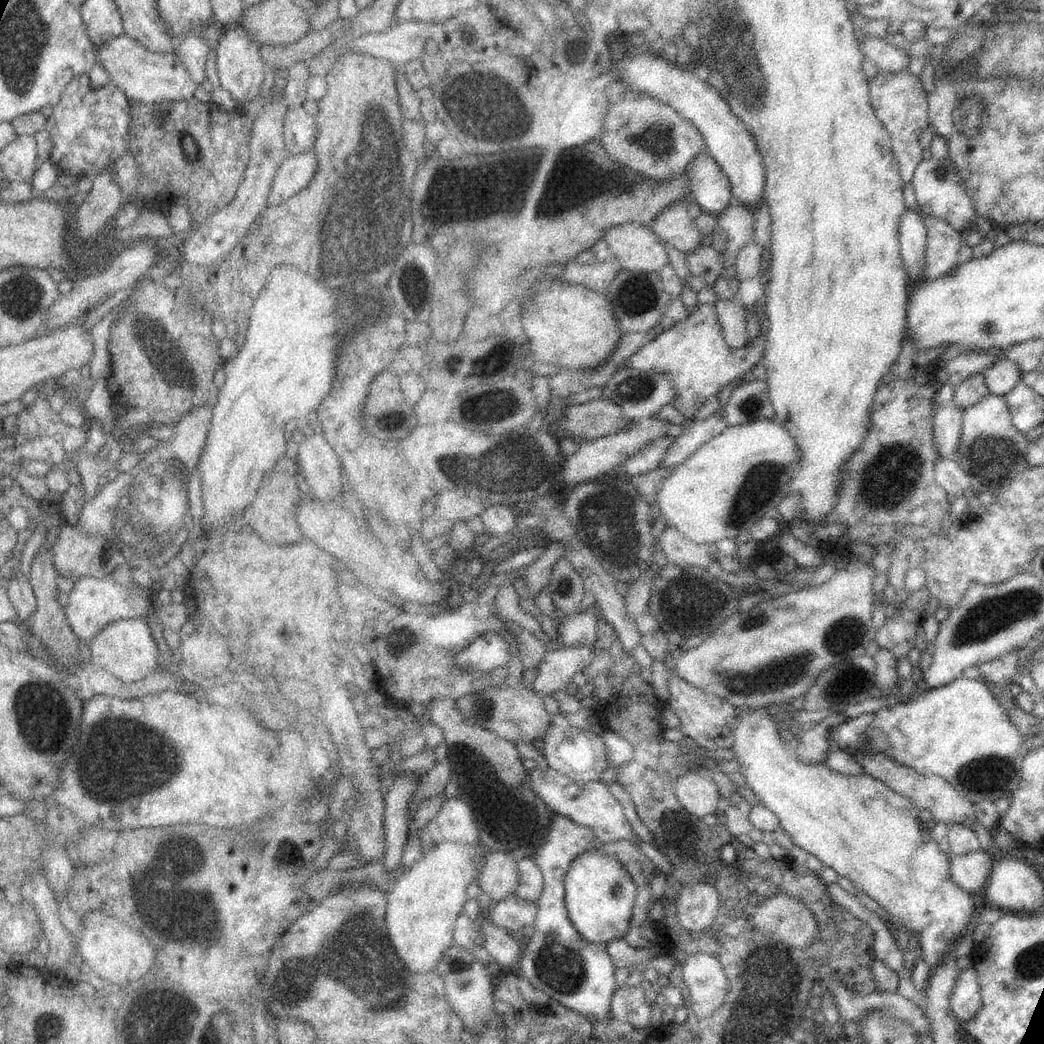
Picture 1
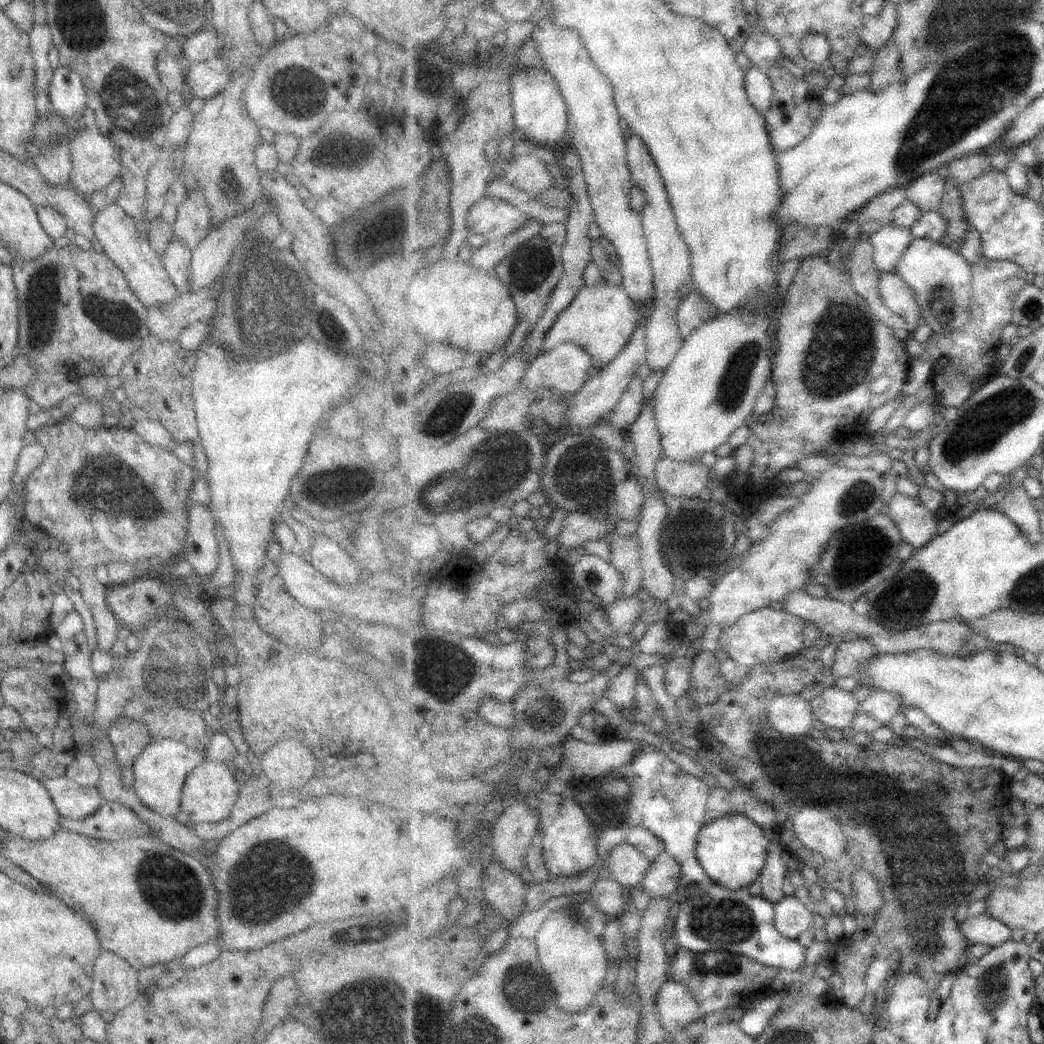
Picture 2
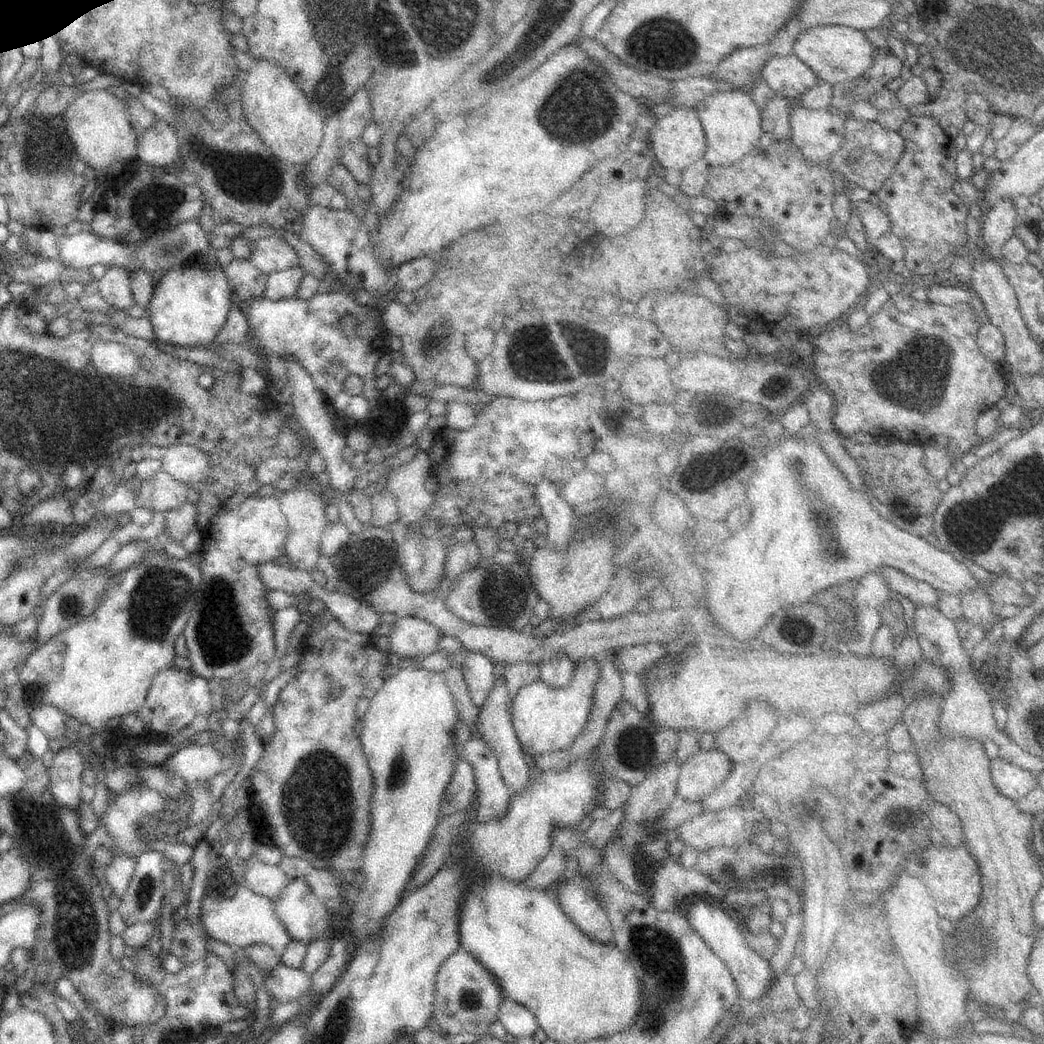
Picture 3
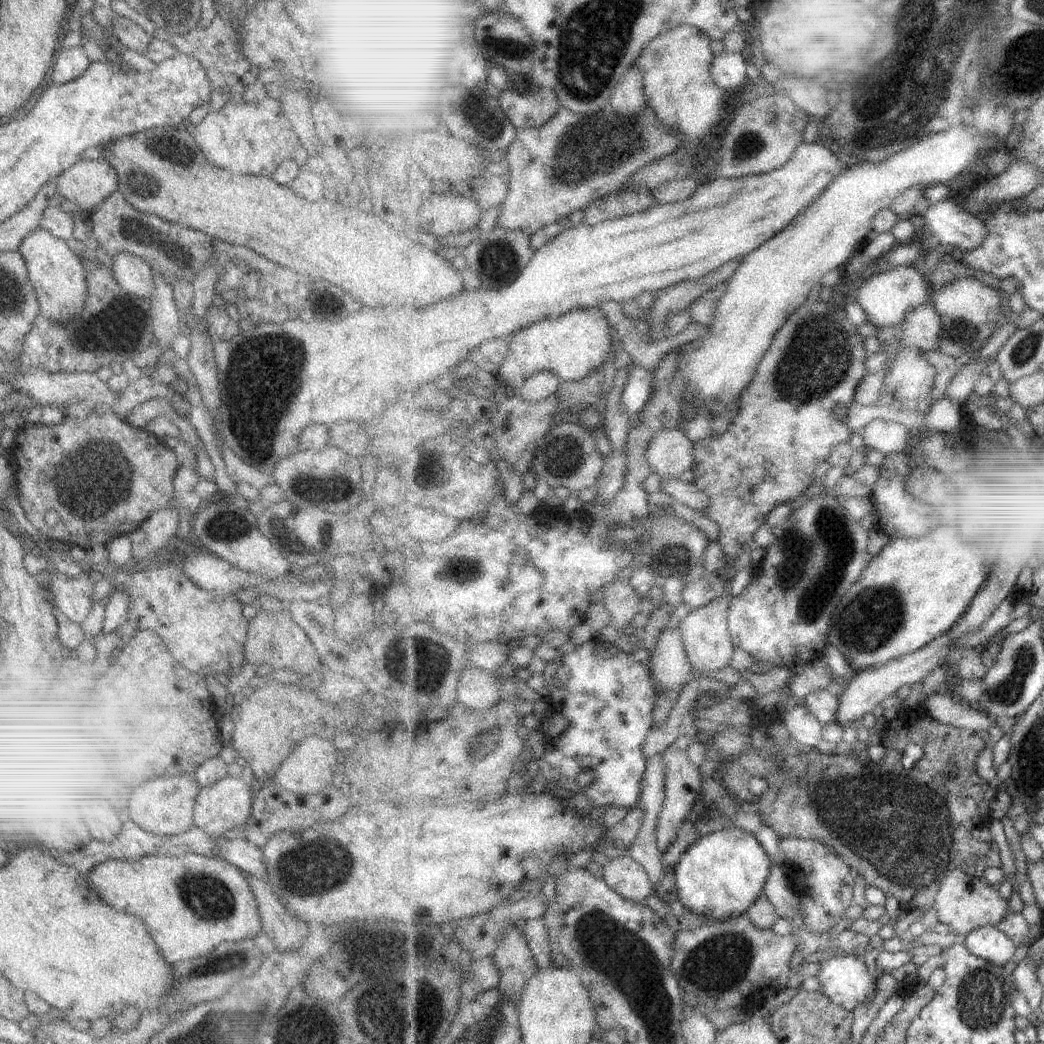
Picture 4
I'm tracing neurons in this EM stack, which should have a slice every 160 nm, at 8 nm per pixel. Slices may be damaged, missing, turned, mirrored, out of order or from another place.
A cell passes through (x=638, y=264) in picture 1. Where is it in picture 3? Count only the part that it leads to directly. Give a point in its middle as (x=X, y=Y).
(x=699, y=775)

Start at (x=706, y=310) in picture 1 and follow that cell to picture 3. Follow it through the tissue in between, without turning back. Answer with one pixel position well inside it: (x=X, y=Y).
(x=543, y=720)

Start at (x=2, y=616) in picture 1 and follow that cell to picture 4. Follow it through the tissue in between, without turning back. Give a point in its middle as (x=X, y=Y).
(x=102, y=823)

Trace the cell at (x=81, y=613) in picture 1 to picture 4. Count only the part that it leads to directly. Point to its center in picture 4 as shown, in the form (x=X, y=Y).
(x=163, y=805)

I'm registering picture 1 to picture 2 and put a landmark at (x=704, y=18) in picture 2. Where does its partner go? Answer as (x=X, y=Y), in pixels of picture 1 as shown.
(x=880, y=123)

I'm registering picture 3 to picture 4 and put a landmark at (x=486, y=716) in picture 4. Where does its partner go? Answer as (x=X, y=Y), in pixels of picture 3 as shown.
(x=470, y=332)

